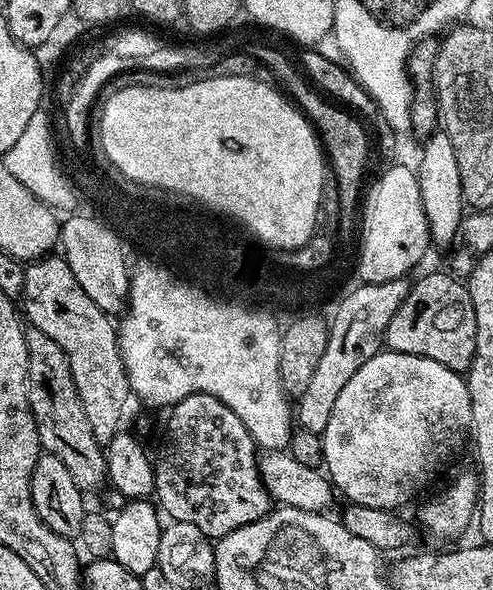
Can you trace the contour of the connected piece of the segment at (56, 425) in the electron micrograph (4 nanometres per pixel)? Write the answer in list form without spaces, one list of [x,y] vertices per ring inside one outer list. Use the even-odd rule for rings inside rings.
[[[26,326],[23,336],[27,357],[27,396],[37,425],[40,448],[65,464],[80,491],[90,493],[107,479],[107,456],[97,437],[93,437],[68,358],[57,341],[35,327]]]

